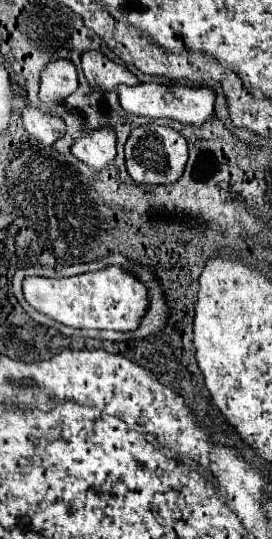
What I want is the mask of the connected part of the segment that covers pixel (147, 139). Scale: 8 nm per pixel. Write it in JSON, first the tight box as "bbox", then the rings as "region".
{"bbox":[125,125,187,185],"region":[[[145,125],[131,131],[125,143],[125,165],[127,173],[135,183],[143,185],[171,185],[181,179],[187,163],[187,141],[181,133],[171,127],[161,125]]]}

